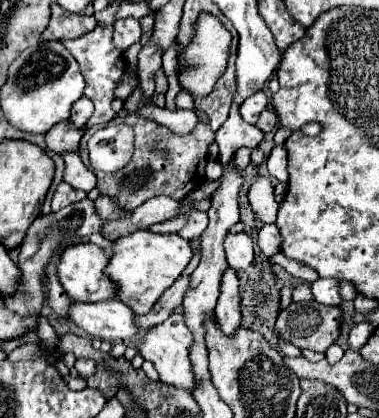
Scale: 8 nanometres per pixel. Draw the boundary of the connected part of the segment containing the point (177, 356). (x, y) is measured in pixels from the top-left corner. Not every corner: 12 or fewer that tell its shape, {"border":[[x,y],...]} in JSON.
{"border":[[172,313],[140,337],[162,383],[192,391],[192,333]]}

